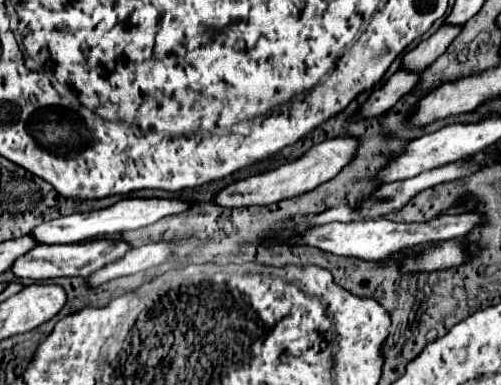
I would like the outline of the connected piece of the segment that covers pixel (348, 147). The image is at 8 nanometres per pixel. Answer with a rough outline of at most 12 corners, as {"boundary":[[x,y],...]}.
{"boundary":[[334,137],[216,193],[222,207],[270,205],[336,177],[358,137]]}

